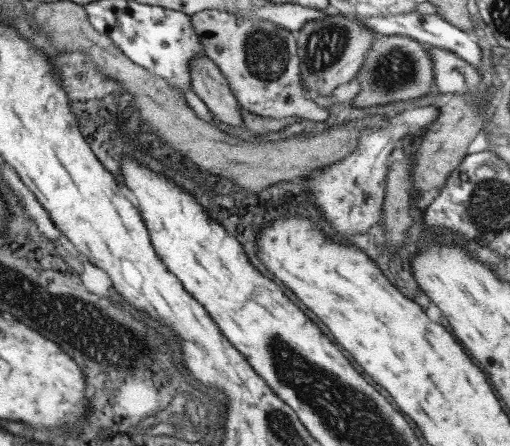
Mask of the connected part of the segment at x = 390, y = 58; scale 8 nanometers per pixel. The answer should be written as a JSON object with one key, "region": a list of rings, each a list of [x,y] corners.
{"region":[[[390,34],[382,38],[374,38],[370,44],[366,58],[360,66],[360,76],[356,74],[354,78],[358,80],[358,94],[348,102],[352,110],[360,108],[384,108],[384,106],[394,106],[398,102],[410,102],[410,100],[420,100],[430,96],[432,82],[434,82],[434,62],[428,46],[420,44],[418,40],[410,36],[400,36],[400,34]]]}

